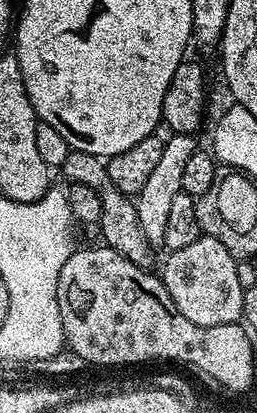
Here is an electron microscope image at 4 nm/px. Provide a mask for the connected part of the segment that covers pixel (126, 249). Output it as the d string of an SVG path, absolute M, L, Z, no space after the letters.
M70 149L62 164L61 173L68 178L68 183L84 185L98 194L102 214L97 223L97 229L101 232L102 238L100 239L104 242L104 245L110 247L111 250L115 250L119 255L125 256L131 263L135 263L143 269L150 267L153 260L151 256L153 248L141 230L134 199L130 195L121 192L116 184L113 184L109 178L106 161L93 156L89 152Z

